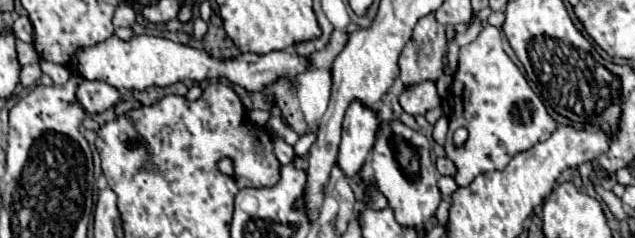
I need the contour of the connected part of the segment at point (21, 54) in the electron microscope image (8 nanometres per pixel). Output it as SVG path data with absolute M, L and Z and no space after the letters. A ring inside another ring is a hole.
M16 39L16 53L18 53L18 61L20 61L20 65L40 61L40 57L34 53L34 47L28 45L28 43L24 43L22 39Z

